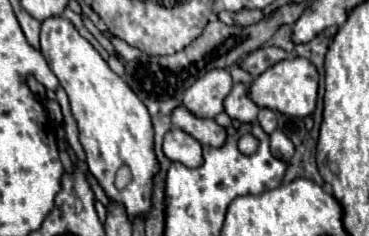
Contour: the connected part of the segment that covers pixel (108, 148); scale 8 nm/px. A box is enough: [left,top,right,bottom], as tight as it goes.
[40,16,158,220]

